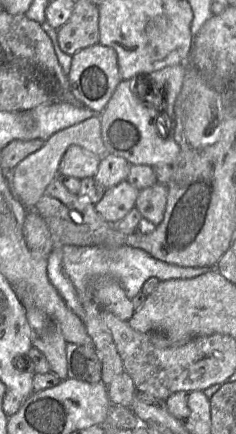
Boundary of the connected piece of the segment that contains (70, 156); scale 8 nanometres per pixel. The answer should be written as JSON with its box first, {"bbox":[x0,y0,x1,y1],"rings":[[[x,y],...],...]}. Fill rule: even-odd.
{"bbox":[59,145,101,180],"rings":[[[72,145],[66,150],[60,162],[59,176],[71,176],[80,180],[94,177],[101,158],[80,146]]]}

